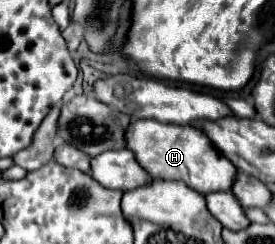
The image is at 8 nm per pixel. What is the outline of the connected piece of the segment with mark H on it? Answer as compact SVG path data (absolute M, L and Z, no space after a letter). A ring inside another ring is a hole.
M139 119L139 121L133 121L131 127L127 129L127 149L135 153L137 161L143 167L147 167L147 171L153 177L165 179L165 181L183 181L187 187L195 189L201 195L207 195L211 191L229 191L237 175L237 169L233 167L233 163L229 159L223 159L223 153L219 153L219 149L213 147L205 131L199 127L189 127L189 125L175 127L171 123L155 123L153 119Z

